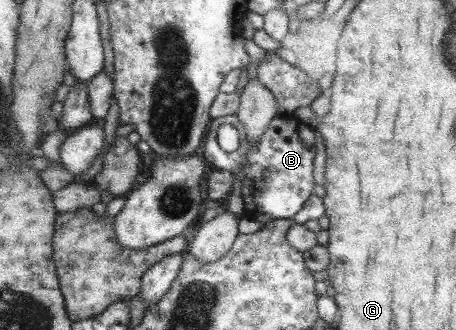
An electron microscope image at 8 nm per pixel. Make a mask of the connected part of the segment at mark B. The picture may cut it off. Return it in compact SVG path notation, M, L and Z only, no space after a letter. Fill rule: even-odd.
M234 114L215 118L206 131L204 155L206 163L220 171L229 171L236 181L240 181L240 193L244 204L243 217L267 224L277 219L292 219L300 211L304 201L312 195L312 159L314 159L315 130L298 121L292 114L274 117L259 137L257 146L251 146L244 133L242 123ZM228 124L241 132L241 140L236 151L226 153L216 143L218 125Z

